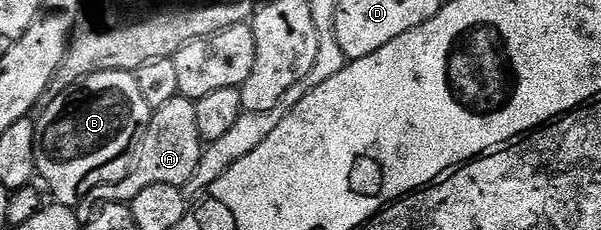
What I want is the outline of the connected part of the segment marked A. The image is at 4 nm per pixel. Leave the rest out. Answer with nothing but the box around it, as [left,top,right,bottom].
[88,96,203,204]

